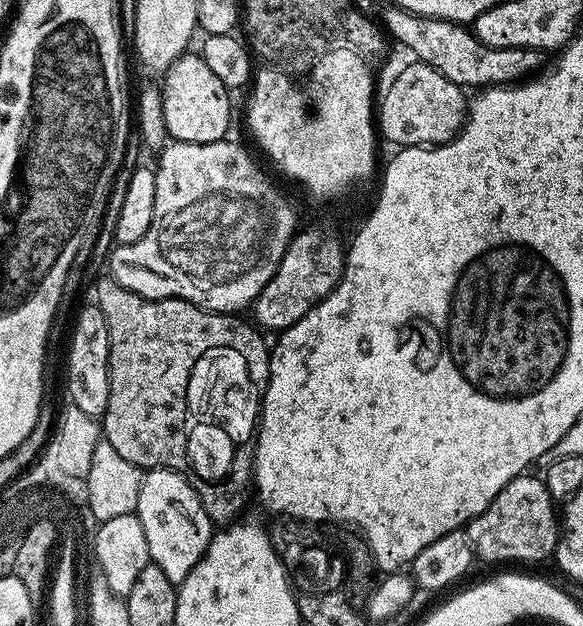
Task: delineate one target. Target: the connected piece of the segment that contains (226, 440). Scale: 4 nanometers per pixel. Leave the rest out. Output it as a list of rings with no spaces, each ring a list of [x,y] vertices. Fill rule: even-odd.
[[[112,278],[105,279],[95,286],[95,297],[93,296],[98,309],[104,314],[104,322],[108,322],[110,343],[110,393],[106,413],[100,418],[101,435],[125,461],[134,463],[141,470],[166,468],[178,472],[189,480],[214,526],[226,526],[237,521],[241,517],[238,515],[241,514],[246,499],[252,496],[256,425],[260,419],[262,396],[266,392],[267,384],[270,383],[271,349],[264,346],[262,332],[249,319],[238,320],[242,318],[225,312],[208,312],[205,308],[190,303],[189,300],[149,300],[120,286]]]

